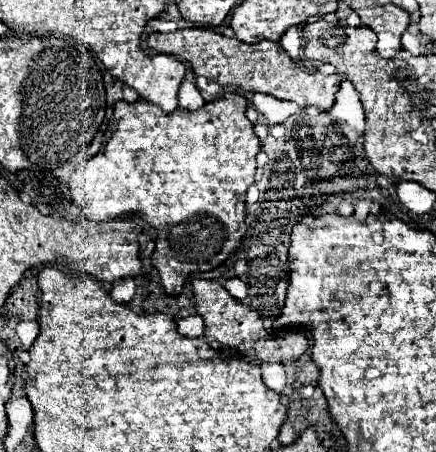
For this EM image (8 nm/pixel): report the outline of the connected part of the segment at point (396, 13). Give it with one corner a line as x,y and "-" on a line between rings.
393,3
369,7
359,13
365,27
373,29
379,37
377,53
381,57
395,57
401,51
401,33
409,25
409,13

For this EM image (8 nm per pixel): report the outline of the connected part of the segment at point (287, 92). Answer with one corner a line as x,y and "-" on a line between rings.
183,27
173,33
151,33
151,47
159,53
175,55
187,59
195,75
207,77
219,85
233,85
253,93
267,93
283,101
293,101
299,107
319,105
321,109
331,109
335,93
343,81
341,75
323,75
319,71
301,69
279,43
261,41
261,43
243,43
235,37
223,37
211,29
203,27

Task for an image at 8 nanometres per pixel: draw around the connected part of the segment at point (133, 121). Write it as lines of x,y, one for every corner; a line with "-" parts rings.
223,93
197,111
177,107
173,113
163,113
163,109
143,99
135,103
117,101
113,109
115,113
103,135
103,147
71,175
71,197
91,221
139,215
155,227
157,247
153,251
153,267
159,271
165,291
177,295
189,273
211,271
221,265
237,251
247,231
245,191
251,185
251,173
257,169
255,157
261,149
253,123
245,117
247,99
237,93

